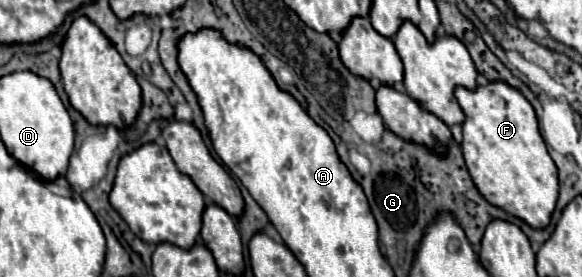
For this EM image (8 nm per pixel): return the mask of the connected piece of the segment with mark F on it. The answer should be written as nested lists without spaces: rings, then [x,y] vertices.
[[[490,82],[476,90],[458,86],[454,96],[466,114],[462,152],[478,192],[492,206],[524,220],[534,230],[546,228],[558,200],[558,170],[540,136],[530,102],[504,82]]]

